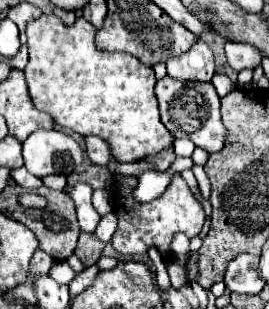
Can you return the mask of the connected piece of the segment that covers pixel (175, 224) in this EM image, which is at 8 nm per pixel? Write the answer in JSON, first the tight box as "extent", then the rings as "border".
{"extent":[112,174,206,256],"border":[[[174,174],[170,186],[166,188],[166,192],[160,198],[146,202],[146,204],[138,204],[130,198],[130,190],[136,187],[137,182],[137,177],[126,175],[122,187],[116,188],[114,192],[116,214],[118,214],[118,230],[112,236],[112,244],[120,254],[124,254],[124,256],[144,254],[150,246],[156,246],[160,250],[160,254],[166,256],[170,240],[176,232],[184,232],[188,238],[200,234],[204,218],[206,218],[204,210],[202,210],[200,202],[192,196],[186,182],[178,174]]]}

